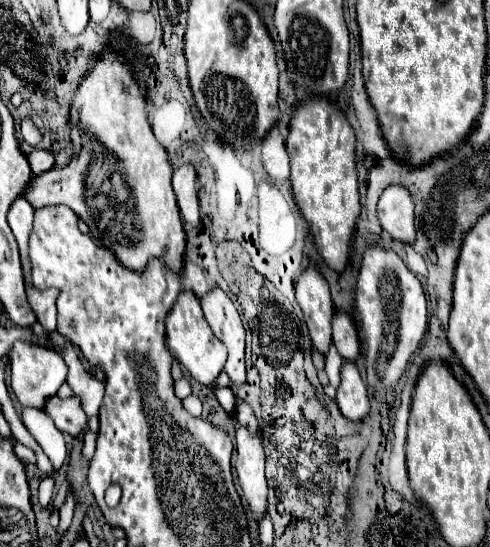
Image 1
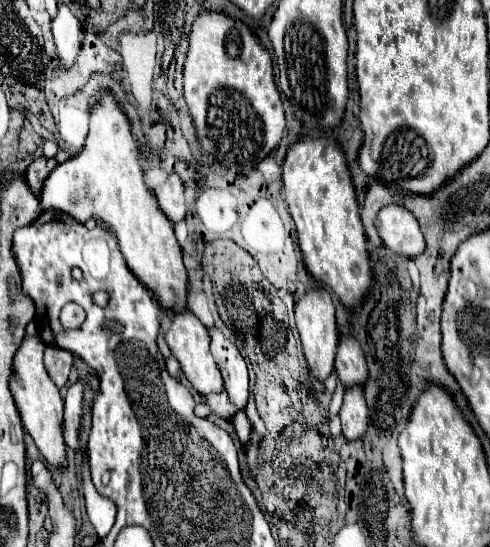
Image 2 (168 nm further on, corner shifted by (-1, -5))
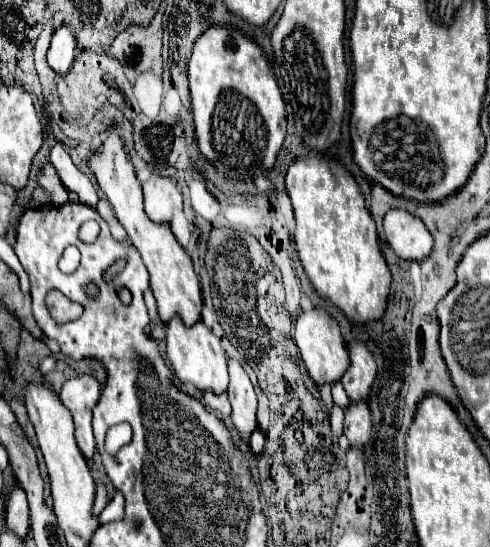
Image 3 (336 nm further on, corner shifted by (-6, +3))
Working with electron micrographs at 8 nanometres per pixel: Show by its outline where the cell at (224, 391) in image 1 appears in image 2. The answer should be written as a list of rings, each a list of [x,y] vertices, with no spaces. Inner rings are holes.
[[[237,412],[237,416],[233,418],[233,426],[235,426],[237,436],[241,440],[241,446],[247,446],[249,444],[249,438],[251,438],[251,422],[245,416],[245,412]]]

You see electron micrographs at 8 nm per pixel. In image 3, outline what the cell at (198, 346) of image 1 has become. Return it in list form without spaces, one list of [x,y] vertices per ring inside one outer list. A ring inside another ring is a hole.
[[[180,316],[172,318],[166,324],[166,356],[172,364],[174,374],[184,384],[194,384],[198,390],[214,390],[216,394],[226,390],[228,384],[228,368],[226,368],[226,352],[220,346],[220,340],[198,320],[192,326],[186,326]]]

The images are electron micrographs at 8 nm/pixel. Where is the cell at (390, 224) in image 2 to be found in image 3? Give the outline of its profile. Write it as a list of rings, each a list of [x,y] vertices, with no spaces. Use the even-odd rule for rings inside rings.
[[[392,208],[384,216],[384,232],[392,250],[402,260],[424,260],[432,250],[432,234],[406,210]]]

